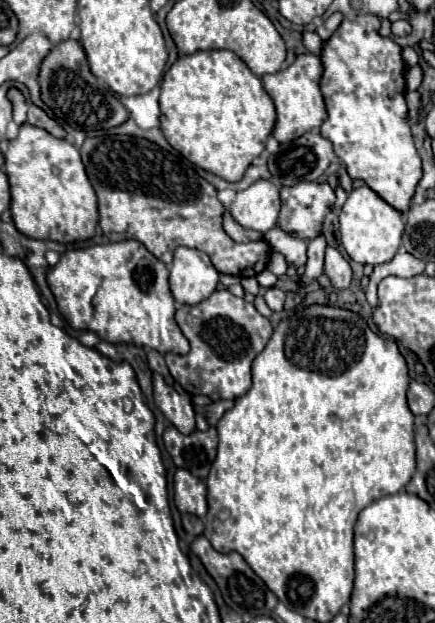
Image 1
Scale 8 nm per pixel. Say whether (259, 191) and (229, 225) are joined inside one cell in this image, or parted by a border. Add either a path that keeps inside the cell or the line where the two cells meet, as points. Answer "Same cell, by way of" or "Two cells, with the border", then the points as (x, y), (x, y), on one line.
Two cells, with the border (227, 210), (230, 213), (230, 216), (233, 218), (233, 221), (241, 225), (241, 227), (245, 227), (245, 229), (260, 231), (264, 234)

